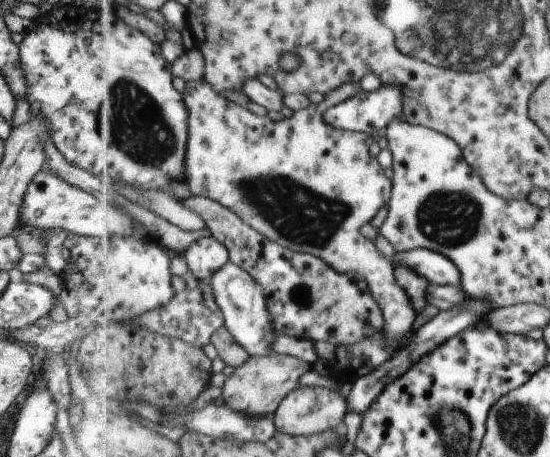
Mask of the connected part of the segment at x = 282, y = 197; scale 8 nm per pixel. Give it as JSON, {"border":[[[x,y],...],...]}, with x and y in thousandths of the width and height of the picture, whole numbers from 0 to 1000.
{"border":[[[344,175],[336,182],[333,210],[342,234],[344,245],[344,300],[342,300],[342,326],[340,348],[336,365],[340,365],[340,383],[336,400],[342,405],[342,414],[349,425],[369,429],[375,433],[389,435],[402,444],[404,451],[415,453],[420,462],[445,481],[445,488],[456,492],[456,497],[467,499],[482,519],[496,525],[500,532],[511,534],[511,540],[525,543],[533,549],[555,551],[575,558],[584,567],[589,567],[602,584],[611,586],[615,595],[644,595],[656,600],[676,630],[678,646],[684,648],[684,656],[691,663],[693,676],[698,681],[698,696],[702,698],[702,713],[698,716],[700,729],[705,733],[705,742],[713,744],[715,753],[729,748],[738,735],[745,733],[745,726],[758,702],[758,685],[751,676],[751,663],[747,663],[747,650],[736,637],[735,628],[720,608],[720,584],[716,575],[700,558],[689,551],[689,545],[682,540],[678,525],[667,523],[662,516],[660,497],[673,484],[682,479],[682,470],[693,462],[693,453],[707,449],[713,433],[713,392],[704,387],[700,368],[691,359],[687,346],[675,344],[675,313],[687,309],[684,298],[676,298],[660,289],[644,289],[642,284],[625,284],[620,280],[605,278],[589,258],[591,241],[615,232],[627,217],[645,212],[655,206],[656,182],[629,182],[627,186],[615,190],[602,204],[595,206],[585,223],[578,228],[565,228],[549,241],[540,241],[531,249],[527,258],[513,258],[505,265],[496,265],[487,254],[464,252],[456,247],[449,234],[438,234],[431,225],[424,225],[424,219],[413,217],[413,210],[396,201],[376,175]]]}

